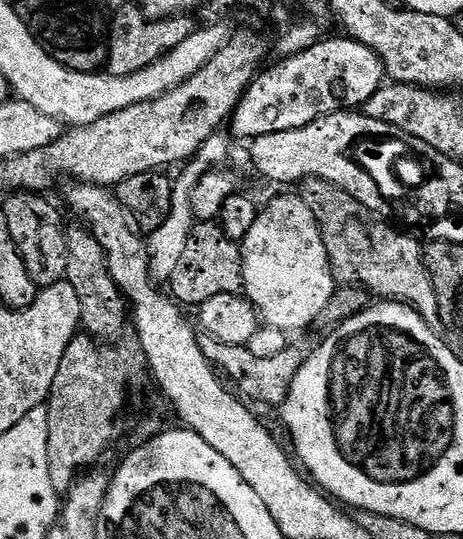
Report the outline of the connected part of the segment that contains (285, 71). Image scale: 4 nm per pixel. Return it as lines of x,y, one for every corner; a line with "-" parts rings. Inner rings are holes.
347,36
325,37
298,56
277,61
277,66
256,75
230,119
231,133
251,140
270,132
306,128
314,120
340,110
355,111
385,85
384,62
366,44

